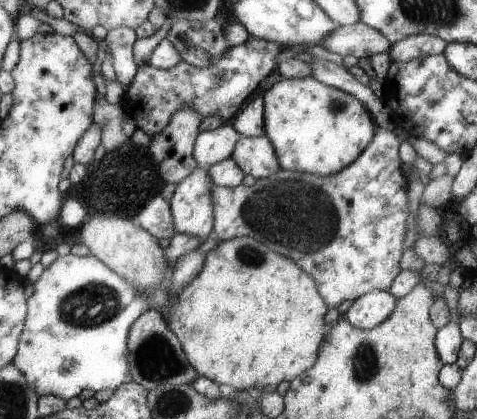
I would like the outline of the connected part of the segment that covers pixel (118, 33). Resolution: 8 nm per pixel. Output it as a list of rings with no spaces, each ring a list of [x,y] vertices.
[[[127,27],[109,29],[104,38],[105,48],[111,54],[111,64],[116,80],[127,86],[136,73],[137,66],[133,63],[131,46],[137,40],[136,34]]]

